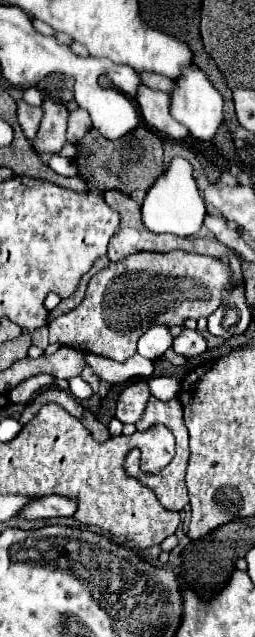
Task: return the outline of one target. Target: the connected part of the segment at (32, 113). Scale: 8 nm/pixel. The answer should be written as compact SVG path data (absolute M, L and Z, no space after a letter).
M23 98L17 100L17 120L25 132L25 136L29 140L35 138L35 132L39 128L41 122L41 116L43 116L43 108L35 108L35 106L29 106Z

